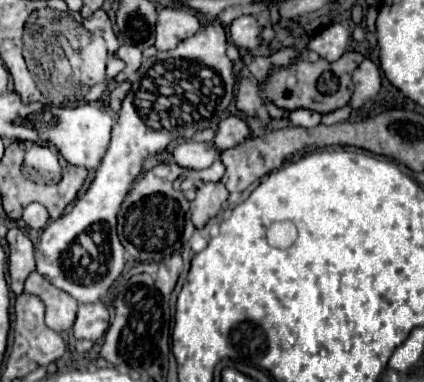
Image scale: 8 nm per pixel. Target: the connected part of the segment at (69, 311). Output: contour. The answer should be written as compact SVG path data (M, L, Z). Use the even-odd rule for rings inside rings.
M32 272L26 278L24 292L36 294L44 302L44 306L46 306L46 326L48 328L52 328L54 332L66 332L66 330L72 328L72 324L76 320L78 302L70 294L52 286L38 272Z

